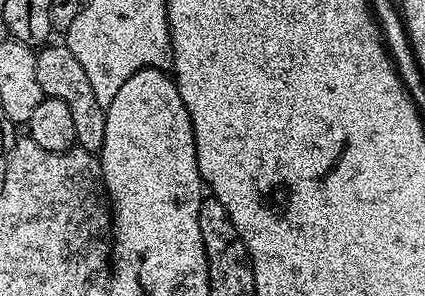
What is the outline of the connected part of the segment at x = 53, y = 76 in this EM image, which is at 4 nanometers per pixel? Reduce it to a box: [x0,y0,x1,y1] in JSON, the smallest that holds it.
[35,44,107,152]

